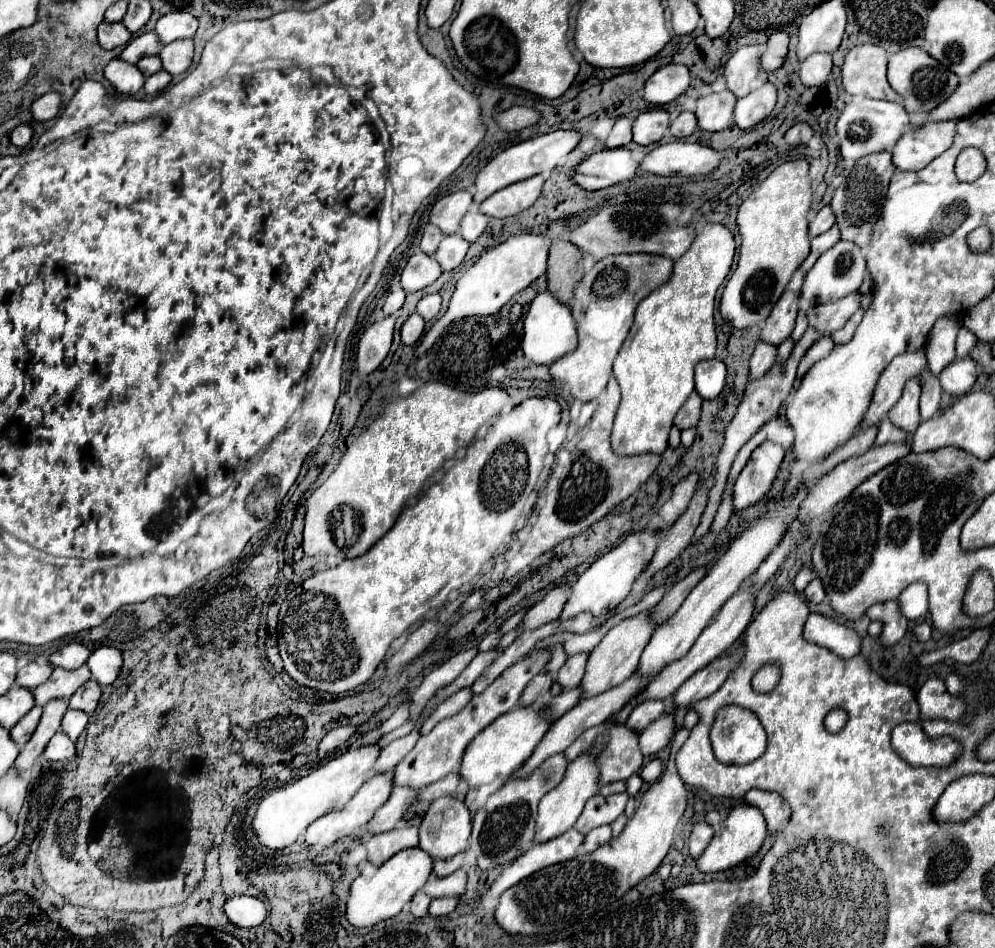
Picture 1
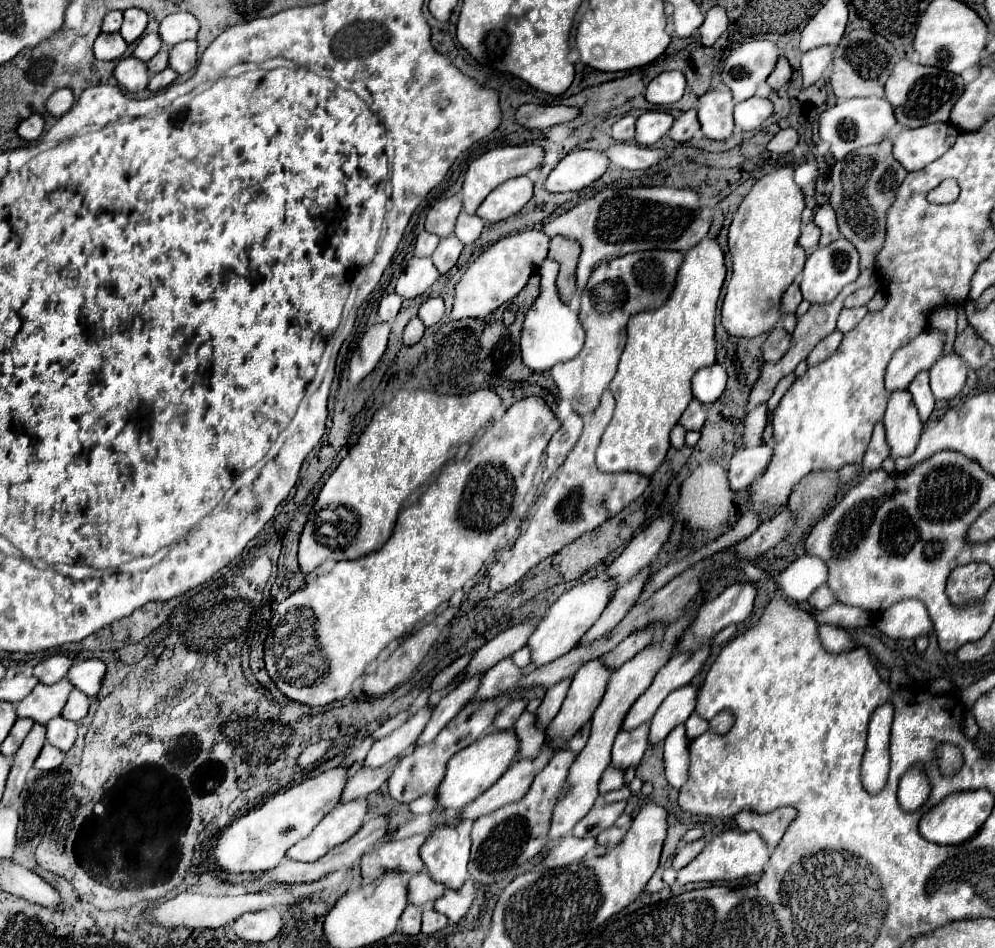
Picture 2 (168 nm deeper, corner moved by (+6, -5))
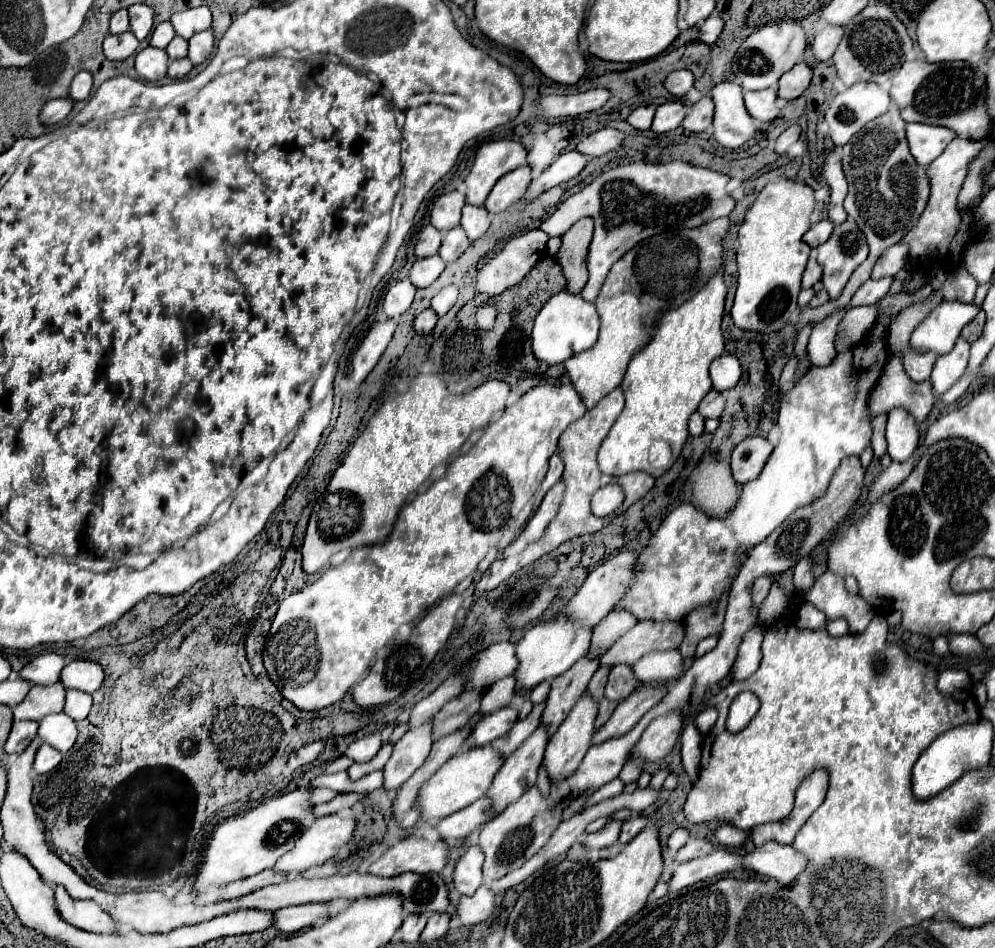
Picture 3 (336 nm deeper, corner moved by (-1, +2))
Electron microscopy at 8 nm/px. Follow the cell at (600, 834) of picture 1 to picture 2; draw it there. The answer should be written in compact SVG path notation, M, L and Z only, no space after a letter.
M609 827L605 831L601 831L597 835L597 845L605 845L605 847L611 847L611 845L617 845L625 835L625 829L619 829L619 827Z

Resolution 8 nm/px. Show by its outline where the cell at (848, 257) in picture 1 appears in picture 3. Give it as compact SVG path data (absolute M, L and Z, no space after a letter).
M852 218L838 224L832 236L818 246L818 262L824 266L824 288L830 300L836 300L852 272L868 258L868 244L864 232Z

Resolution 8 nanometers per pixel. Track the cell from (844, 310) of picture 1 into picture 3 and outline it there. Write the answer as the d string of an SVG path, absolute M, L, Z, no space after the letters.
M898 242L896 246L890 246L876 262L872 270L872 278L884 278L884 276L894 276L900 268L908 264L908 246L904 242Z

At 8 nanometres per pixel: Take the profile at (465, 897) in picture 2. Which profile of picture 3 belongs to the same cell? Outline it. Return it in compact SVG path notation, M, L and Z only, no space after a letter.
M480 886L474 896L462 896L456 904L456 916L462 926L486 922L494 912L494 894L488 886Z

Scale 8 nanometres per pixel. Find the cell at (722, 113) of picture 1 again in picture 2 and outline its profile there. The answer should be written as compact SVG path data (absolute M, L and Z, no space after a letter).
M729 89L723 91L707 91L705 95L699 97L699 123L701 131L707 139L723 141L735 131L733 123L733 97Z

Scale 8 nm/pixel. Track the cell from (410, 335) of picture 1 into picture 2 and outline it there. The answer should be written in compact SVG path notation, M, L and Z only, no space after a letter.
M413 317L407 323L405 331L403 331L403 343L405 345L415 345L423 337L423 331L425 331L425 325L421 323L421 319L419 317Z

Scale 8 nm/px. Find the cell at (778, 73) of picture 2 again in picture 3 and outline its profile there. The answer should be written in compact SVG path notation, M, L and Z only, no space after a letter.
M798 64L790 72L786 72L778 82L778 96L782 100L796 100L804 94L804 90L812 82L812 68L808 64Z

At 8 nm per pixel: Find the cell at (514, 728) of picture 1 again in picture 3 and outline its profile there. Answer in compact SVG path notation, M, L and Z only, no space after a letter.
M490 746L484 748L470 748L464 750L462 754L450 758L436 774L432 774L432 778L428 778L428 782L420 788L418 794L418 806L420 806L420 816L422 820L432 820L432 818L446 818L448 814L454 814L466 806L470 806L472 802L476 802L478 798L486 796L488 786L492 784L492 778L496 774L496 770L500 770L504 760L500 760L500 754L496 750L492 750Z

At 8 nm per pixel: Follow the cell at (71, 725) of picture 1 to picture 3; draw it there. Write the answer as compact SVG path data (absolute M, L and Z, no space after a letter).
M64 712L50 714L40 722L38 728L38 738L60 752L68 752L74 746L76 734L76 722Z

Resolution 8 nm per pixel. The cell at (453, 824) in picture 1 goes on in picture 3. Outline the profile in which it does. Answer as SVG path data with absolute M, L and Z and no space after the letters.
M474 844L456 864L454 874L454 888L462 896L472 896L482 886L482 862L484 854L480 852L480 846Z

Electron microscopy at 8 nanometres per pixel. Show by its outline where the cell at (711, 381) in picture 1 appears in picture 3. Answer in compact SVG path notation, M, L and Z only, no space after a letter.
M726 352L722 356L718 356L710 366L710 378L718 392L734 388L740 380L740 374L742 374L742 368L740 368L738 358L732 354L726 354Z

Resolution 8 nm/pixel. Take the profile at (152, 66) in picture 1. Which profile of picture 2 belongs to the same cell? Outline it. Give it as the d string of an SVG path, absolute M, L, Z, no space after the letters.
M161 49L151 61L147 61L147 69L149 69L151 75L167 69L167 49Z

